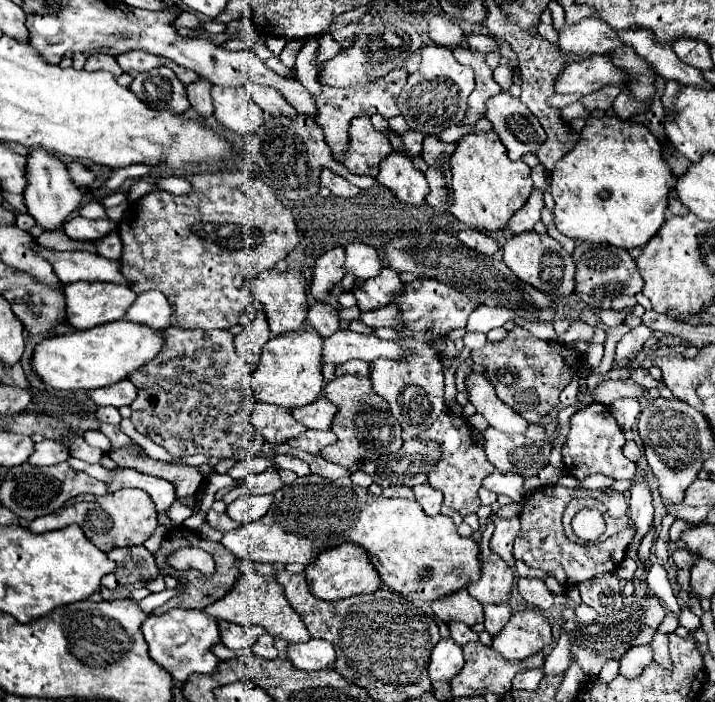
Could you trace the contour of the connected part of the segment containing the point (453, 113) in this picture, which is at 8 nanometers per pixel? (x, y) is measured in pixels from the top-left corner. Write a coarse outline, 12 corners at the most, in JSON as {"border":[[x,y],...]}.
{"border":[[441,45],[397,97],[413,131],[461,125],[475,81]]}

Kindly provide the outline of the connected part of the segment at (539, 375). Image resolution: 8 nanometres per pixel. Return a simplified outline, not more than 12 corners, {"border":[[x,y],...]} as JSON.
{"border":[[523,327],[471,353],[531,423],[559,405],[581,355]]}

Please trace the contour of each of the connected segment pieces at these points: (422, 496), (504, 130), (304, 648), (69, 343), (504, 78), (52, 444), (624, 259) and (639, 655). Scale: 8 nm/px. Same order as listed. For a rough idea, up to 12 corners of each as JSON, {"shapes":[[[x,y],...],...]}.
{"shapes":[[[429,483],[413,487],[417,503],[427,515],[437,515],[441,491]],[[509,93],[487,101],[485,117],[511,161],[547,139],[535,115]],[[329,641],[291,643],[287,659],[301,671],[331,669]],[[129,321],[43,339],[47,387],[87,391],[153,359],[161,331]],[[495,67],[493,78],[505,91],[513,79],[507,67]],[[61,441],[35,443],[31,465],[57,465],[71,457]],[[579,243],[575,295],[609,309],[643,289],[625,249]],[[651,645],[631,647],[619,673],[637,677],[653,663]]]}

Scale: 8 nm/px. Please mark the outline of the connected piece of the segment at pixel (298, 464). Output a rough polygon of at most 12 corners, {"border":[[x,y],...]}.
{"border":[[277,455],[279,469],[289,469],[299,477],[311,473],[309,465],[291,455]]}

